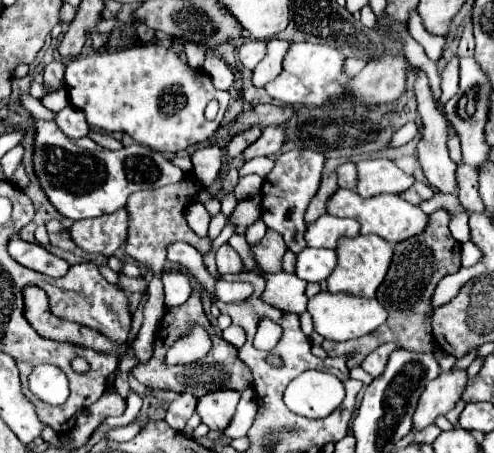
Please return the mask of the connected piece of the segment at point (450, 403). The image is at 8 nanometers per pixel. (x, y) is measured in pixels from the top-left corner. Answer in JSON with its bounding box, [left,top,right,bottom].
[413,370,465,430]

